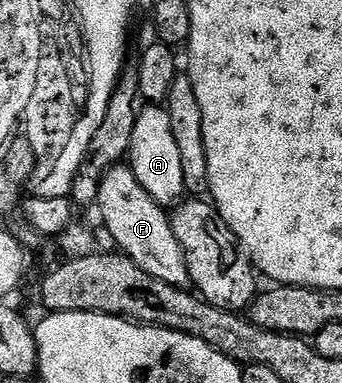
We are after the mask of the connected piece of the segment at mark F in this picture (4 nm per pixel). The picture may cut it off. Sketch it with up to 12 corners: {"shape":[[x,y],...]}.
{"shape":[[127,164],[96,205],[111,244],[146,275],[188,289],[169,210]]}

